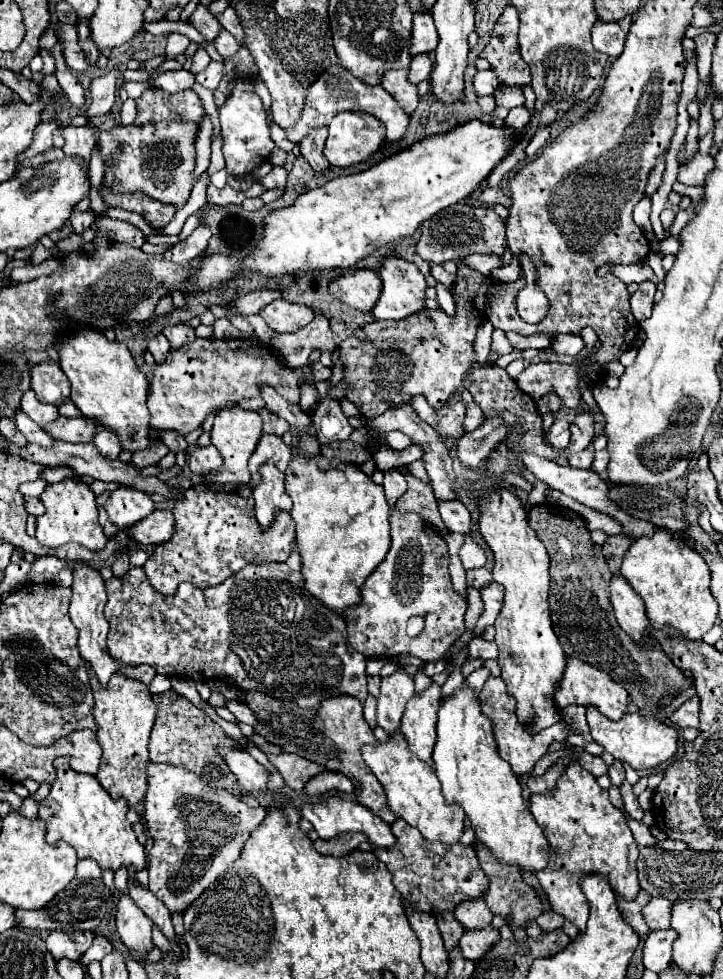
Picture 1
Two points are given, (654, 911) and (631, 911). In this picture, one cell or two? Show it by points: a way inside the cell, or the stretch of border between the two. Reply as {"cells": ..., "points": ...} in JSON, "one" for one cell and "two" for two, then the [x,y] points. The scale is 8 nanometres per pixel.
{"cells":"two","points":[[651,897],[651,901],[644,907],[642,913],[643,918],[645,918],[645,922],[647,923],[647,926],[649,926],[649,928],[652,931]]}

